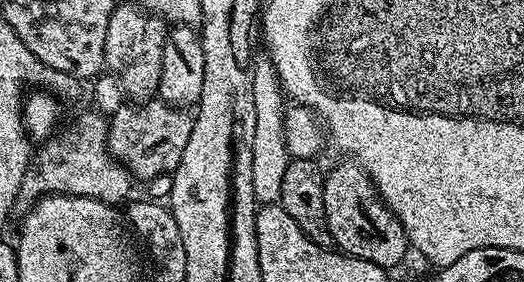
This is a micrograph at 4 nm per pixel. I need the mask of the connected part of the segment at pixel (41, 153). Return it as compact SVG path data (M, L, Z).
M87 108L67 127L60 129L42 143L31 155L25 176L21 180L18 205L30 207L49 194L72 194L82 198L99 198L112 204L126 203L132 197L133 179L129 171L111 157L107 147L108 119L94 109Z

